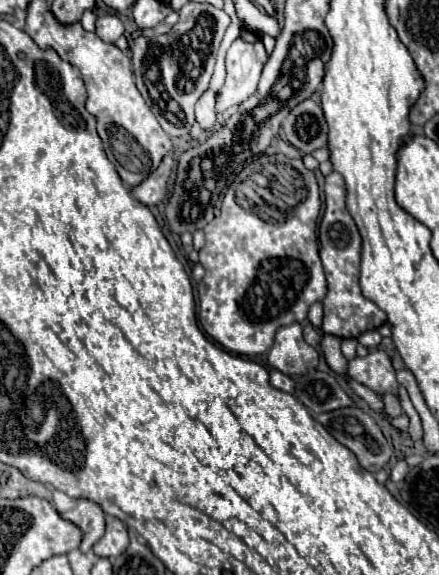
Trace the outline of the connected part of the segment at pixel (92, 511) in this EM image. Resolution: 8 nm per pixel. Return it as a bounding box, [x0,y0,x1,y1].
[63,499,105,553]

